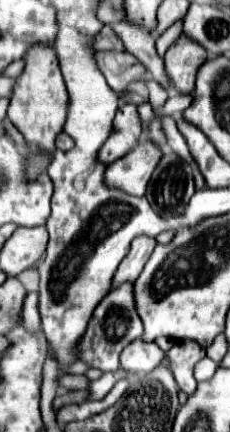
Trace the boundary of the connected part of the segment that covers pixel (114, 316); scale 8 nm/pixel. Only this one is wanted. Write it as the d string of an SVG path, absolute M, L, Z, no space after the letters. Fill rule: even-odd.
M132 283L130 285L122 285L122 289L114 289L114 293L106 295L98 307L92 313L92 319L86 327L86 333L80 337L76 349L76 357L78 361L86 363L90 369L100 369L102 373L114 373L120 369L120 353L122 349L132 343L134 339L138 339L142 335L142 321L136 315L134 309L134 297L132 297Z

